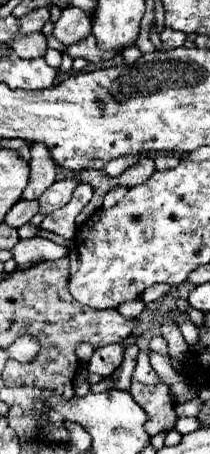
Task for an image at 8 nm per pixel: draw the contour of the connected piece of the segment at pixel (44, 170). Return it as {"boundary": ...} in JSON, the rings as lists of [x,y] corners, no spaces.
{"boundary":[[[34,142],[30,158],[30,180],[22,192],[22,200],[38,200],[42,192],[54,182],[56,182],[56,162],[52,160],[44,144]]]}

